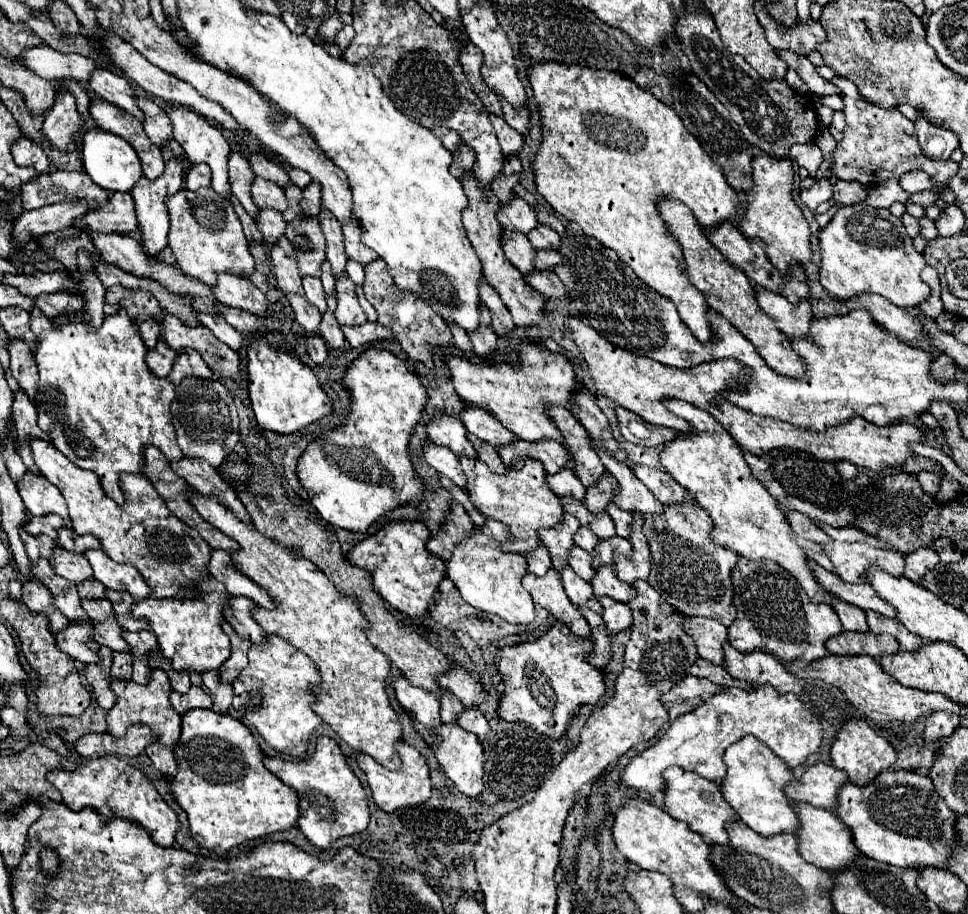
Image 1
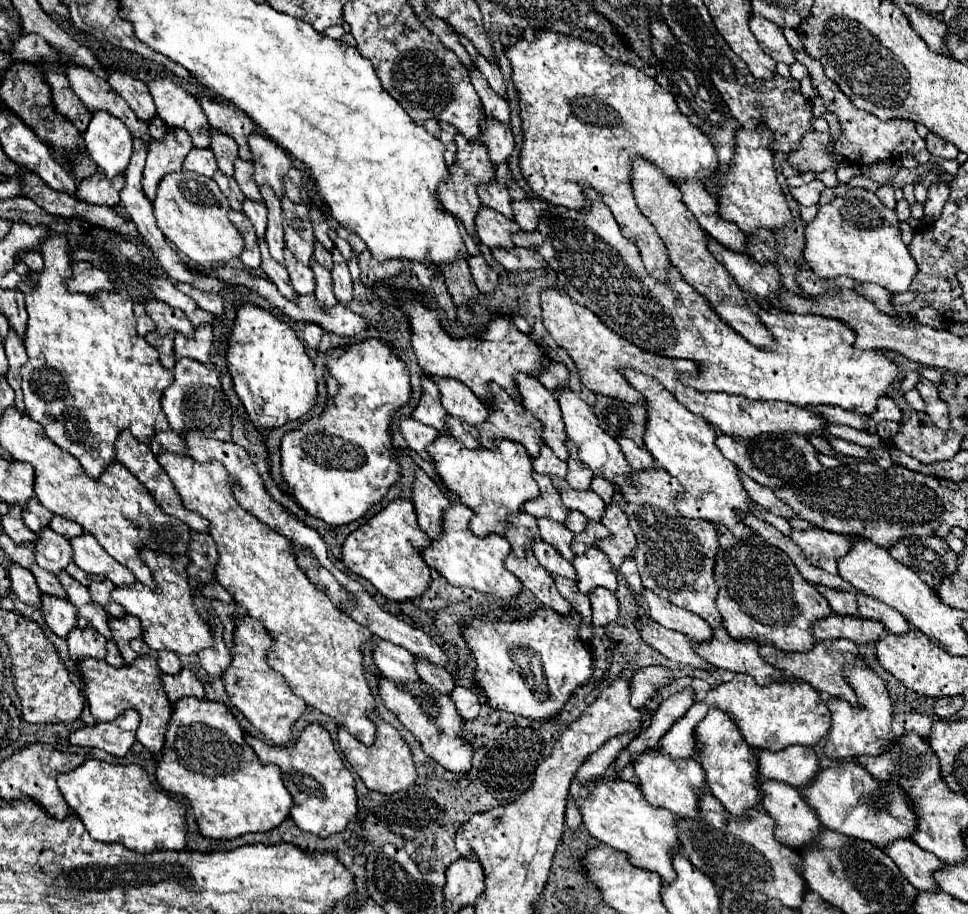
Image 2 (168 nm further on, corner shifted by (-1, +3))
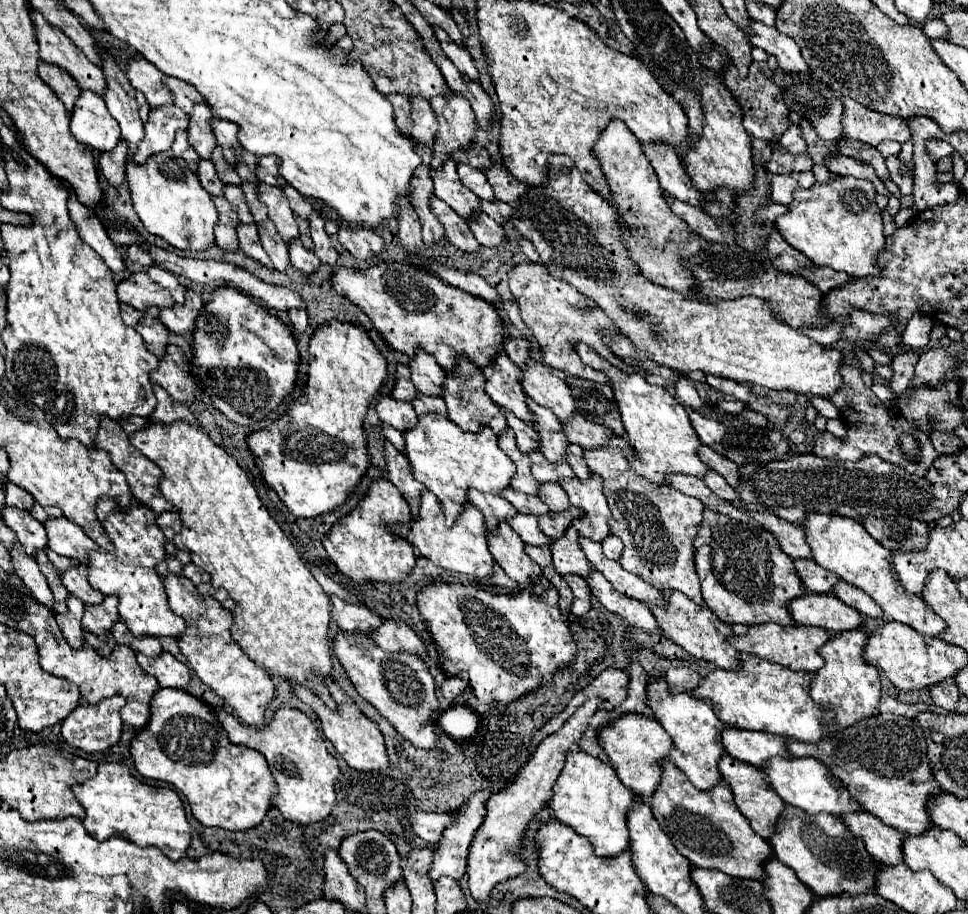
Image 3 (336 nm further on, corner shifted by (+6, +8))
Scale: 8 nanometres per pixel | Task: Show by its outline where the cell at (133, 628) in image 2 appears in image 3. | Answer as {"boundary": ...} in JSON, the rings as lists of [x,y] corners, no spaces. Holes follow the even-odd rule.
{"boundary":[[[106,596],[102,604],[92,606],[88,604],[84,610],[84,618],[82,618],[82,630],[84,632],[92,632],[98,638],[106,640],[108,634],[112,632],[112,626],[118,622],[118,598],[114,596]]]}

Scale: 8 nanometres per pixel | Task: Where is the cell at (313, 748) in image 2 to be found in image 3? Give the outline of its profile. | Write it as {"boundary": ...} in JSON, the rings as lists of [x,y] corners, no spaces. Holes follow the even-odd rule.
{"boundary":[[[282,706],[274,714],[272,722],[260,728],[250,728],[238,722],[234,716],[226,714],[224,710],[216,710],[216,716],[224,726],[230,742],[254,748],[262,756],[266,756],[270,772],[274,774],[278,784],[278,794],[272,798],[272,804],[284,814],[284,818],[306,826],[322,822],[330,816],[336,804],[334,784],[340,774],[340,766],[338,760],[326,750],[322,736],[304,712],[294,710],[290,706]]]}

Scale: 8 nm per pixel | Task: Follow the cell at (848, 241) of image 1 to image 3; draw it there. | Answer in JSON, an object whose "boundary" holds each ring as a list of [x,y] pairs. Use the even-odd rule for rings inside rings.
{"boundary":[[[832,176],[830,182],[818,184],[808,190],[796,190],[790,210],[776,220],[776,226],[784,240],[808,256],[816,266],[830,266],[842,270],[854,278],[878,276],[878,254],[882,254],[886,236],[882,232],[882,212],[876,206],[876,188],[868,180],[858,180],[852,176]]]}

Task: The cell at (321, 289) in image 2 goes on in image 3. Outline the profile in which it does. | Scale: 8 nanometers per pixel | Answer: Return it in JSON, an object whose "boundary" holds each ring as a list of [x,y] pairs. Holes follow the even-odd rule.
{"boundary":[[[298,238],[290,242],[288,250],[290,250],[290,262],[296,268],[300,268],[304,276],[310,276],[320,268],[320,260],[314,256],[312,250],[306,250]]]}

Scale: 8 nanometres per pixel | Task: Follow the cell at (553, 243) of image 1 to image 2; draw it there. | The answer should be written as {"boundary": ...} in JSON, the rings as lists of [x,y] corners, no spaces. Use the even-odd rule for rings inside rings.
{"boundary":[[[525,199],[525,201],[513,201],[513,219],[523,231],[533,231],[537,229],[539,223],[539,213],[543,211],[545,203],[541,199]]]}

